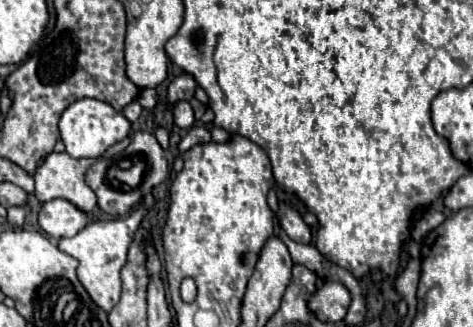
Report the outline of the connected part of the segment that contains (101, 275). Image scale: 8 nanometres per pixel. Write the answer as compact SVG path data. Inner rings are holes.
M150 191L144 196L144 200L138 209L132 212L125 219L115 219L115 221L93 221L89 223L83 231L79 231L75 237L63 237L57 241L57 247L75 257L79 262L77 268L77 276L79 281L83 283L83 287L87 289L87 293L91 295L91 299L103 309L103 311L111 311L119 297L121 297L121 277L119 271L123 269L125 261L127 261L127 251L129 245L133 243L133 235L137 231L140 222L148 211L154 206L154 199Z

